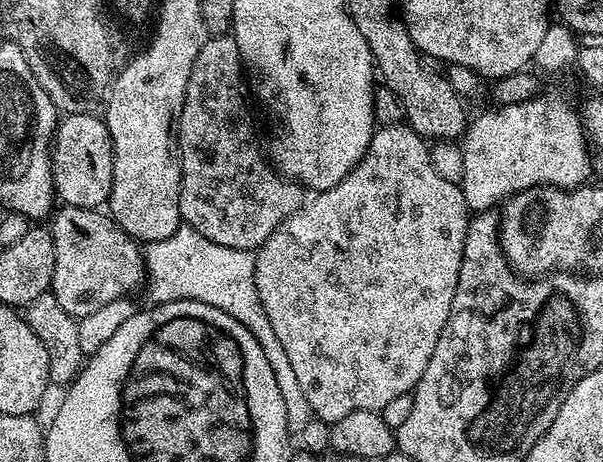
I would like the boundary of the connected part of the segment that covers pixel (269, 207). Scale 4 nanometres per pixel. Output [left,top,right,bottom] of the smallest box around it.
[176,33,304,252]

